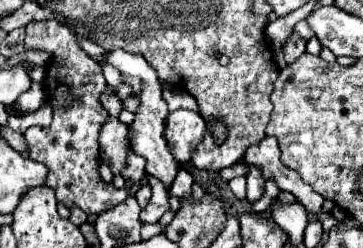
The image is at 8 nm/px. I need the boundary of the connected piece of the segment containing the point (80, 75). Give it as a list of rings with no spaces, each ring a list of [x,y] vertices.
[[[54,19],[32,21],[26,25],[24,43],[26,49],[46,51],[50,55],[50,61],[44,67],[46,77],[42,85],[46,91],[46,103],[52,105],[52,123],[48,127],[30,127],[24,133],[30,147],[30,157],[48,167],[46,185],[54,189],[56,199],[66,207],[78,205],[88,215],[98,215],[106,209],[112,209],[128,197],[128,189],[116,189],[112,183],[108,183],[106,197],[106,183],[98,173],[98,137],[102,121],[108,117],[108,111],[100,103],[100,95],[116,93],[116,89],[106,83],[100,65],[78,45],[68,25],[62,25]]]

